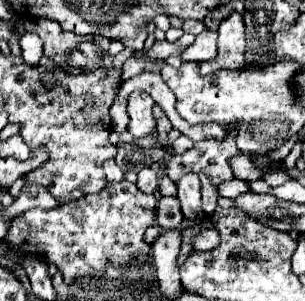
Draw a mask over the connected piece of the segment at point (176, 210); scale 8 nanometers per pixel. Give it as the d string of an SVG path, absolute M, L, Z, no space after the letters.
M160 197L158 209L156 209L156 219L160 227L166 229L178 229L186 219L180 209L180 199L178 197Z

